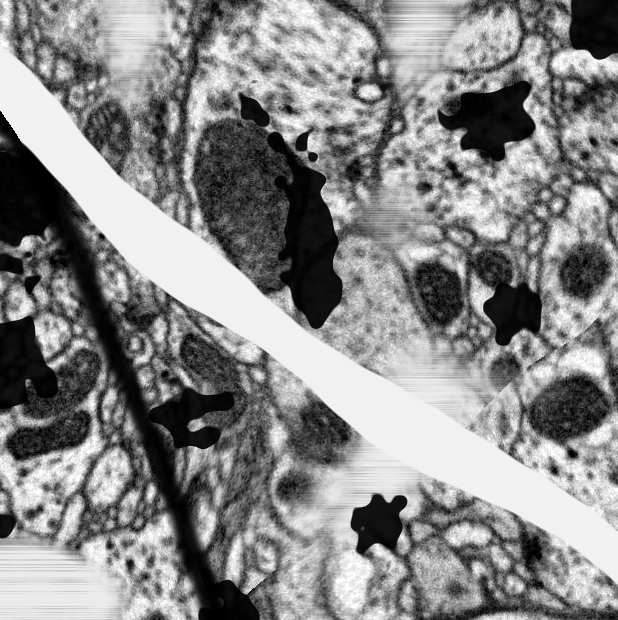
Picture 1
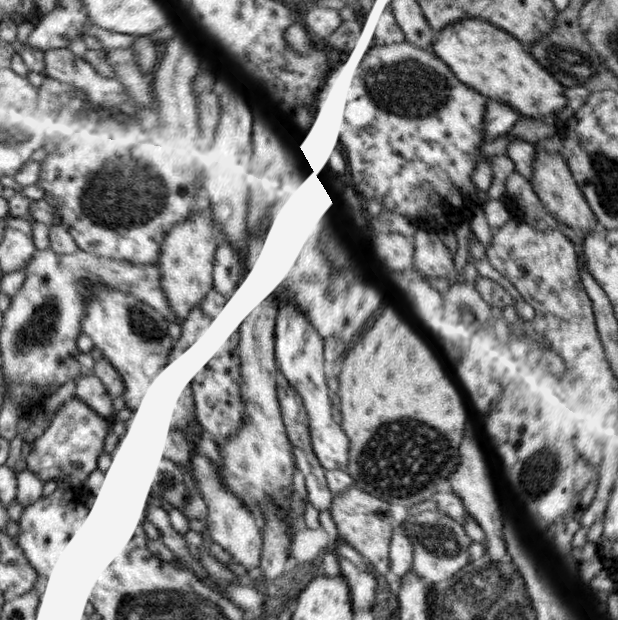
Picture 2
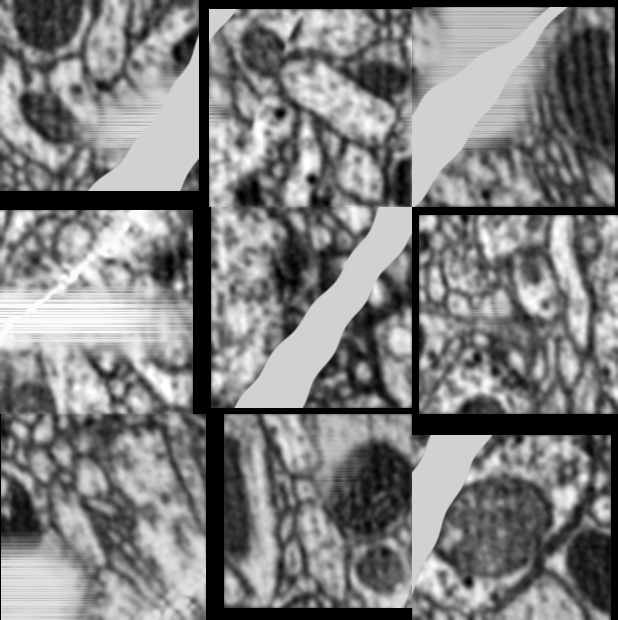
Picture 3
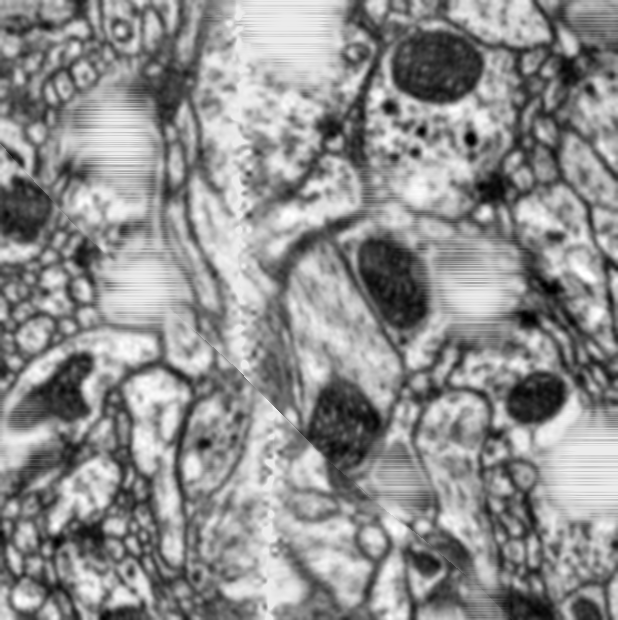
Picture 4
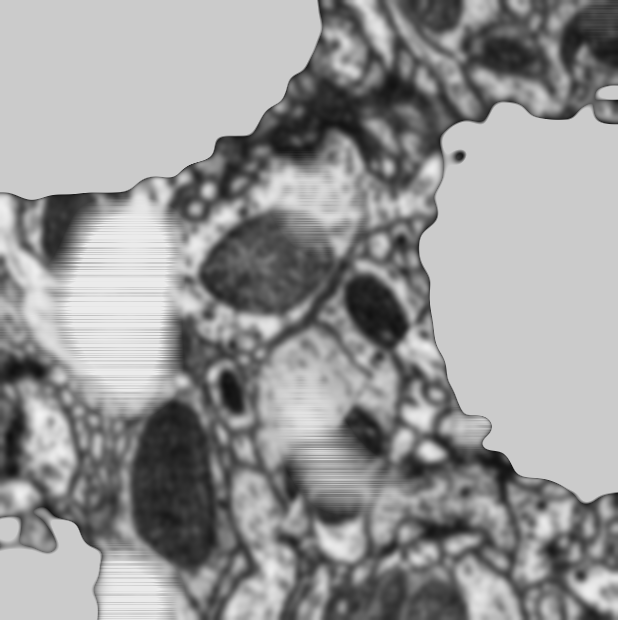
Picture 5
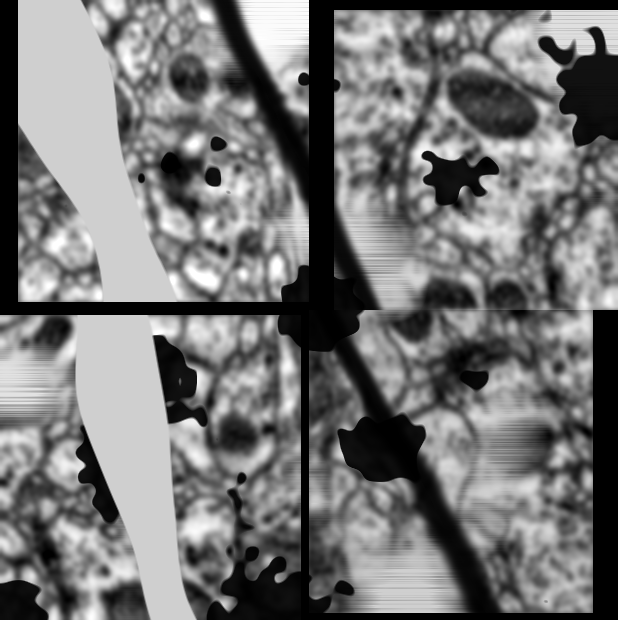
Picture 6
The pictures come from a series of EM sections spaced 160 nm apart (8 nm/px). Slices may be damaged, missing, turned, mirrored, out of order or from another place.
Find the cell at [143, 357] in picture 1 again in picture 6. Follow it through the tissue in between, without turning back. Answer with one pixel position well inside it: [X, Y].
[279, 281]

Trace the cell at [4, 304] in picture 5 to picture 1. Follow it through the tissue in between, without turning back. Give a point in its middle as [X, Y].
[44, 423]

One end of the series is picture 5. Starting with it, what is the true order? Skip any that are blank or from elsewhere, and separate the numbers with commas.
5, 3, 2, 4, 6, 1

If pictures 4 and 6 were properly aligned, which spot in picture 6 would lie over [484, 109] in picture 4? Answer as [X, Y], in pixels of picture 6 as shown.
[525, 151]

